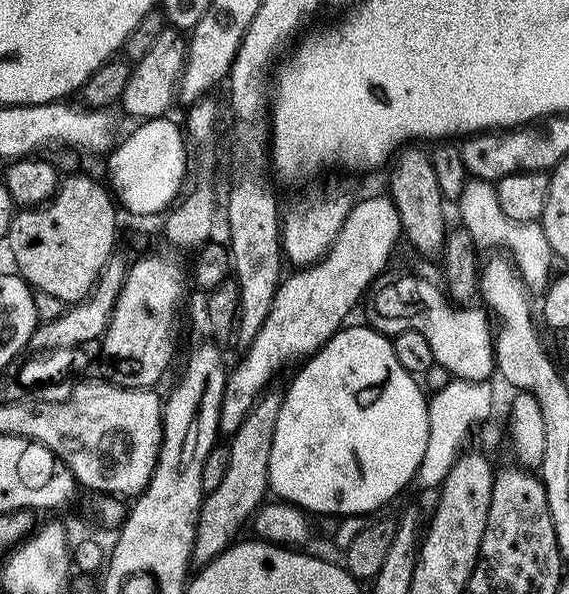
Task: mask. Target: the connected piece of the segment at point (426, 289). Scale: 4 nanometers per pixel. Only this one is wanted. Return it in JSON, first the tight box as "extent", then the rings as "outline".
{"extent":[363,274,496,382],"outline":[[[407,274],[384,280],[366,297],[363,306],[366,325],[393,338],[408,332],[421,334],[433,351],[436,365],[444,366],[452,379],[485,382],[492,377],[490,374],[496,373],[491,318],[484,307],[457,309],[437,284],[436,287],[425,278]]]}

